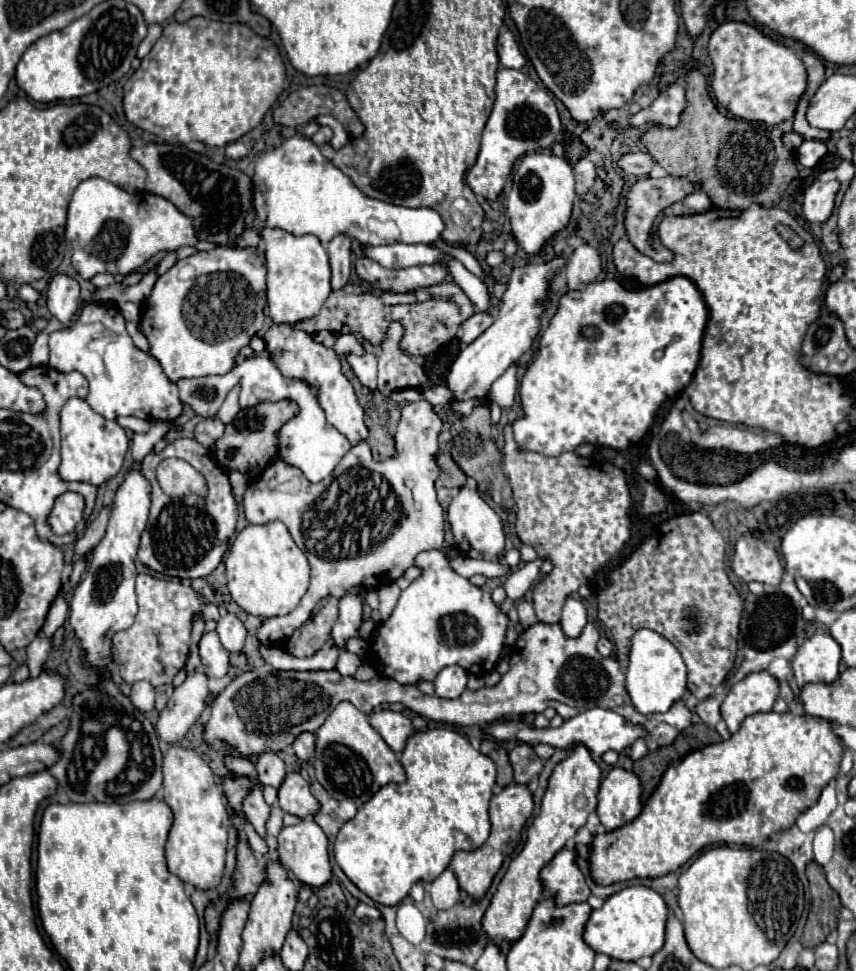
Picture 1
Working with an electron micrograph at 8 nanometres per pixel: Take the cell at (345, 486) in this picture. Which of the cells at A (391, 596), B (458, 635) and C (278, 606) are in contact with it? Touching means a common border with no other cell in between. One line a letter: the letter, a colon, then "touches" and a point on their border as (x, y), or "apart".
A: touches (385, 584)
B: touches (425, 550)
C: touches (304, 554)

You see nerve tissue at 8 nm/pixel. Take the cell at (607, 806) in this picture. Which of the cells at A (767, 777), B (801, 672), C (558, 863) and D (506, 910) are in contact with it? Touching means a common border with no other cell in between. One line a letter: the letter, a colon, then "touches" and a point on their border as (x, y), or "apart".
A: touches (628, 821)
B: apart
C: apart
D: touches (596, 794)

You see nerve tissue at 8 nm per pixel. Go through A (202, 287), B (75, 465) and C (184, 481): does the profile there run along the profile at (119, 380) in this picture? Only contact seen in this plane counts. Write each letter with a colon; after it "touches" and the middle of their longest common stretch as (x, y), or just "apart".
A: touches (161, 365)
B: touches (98, 412)
C: apart

